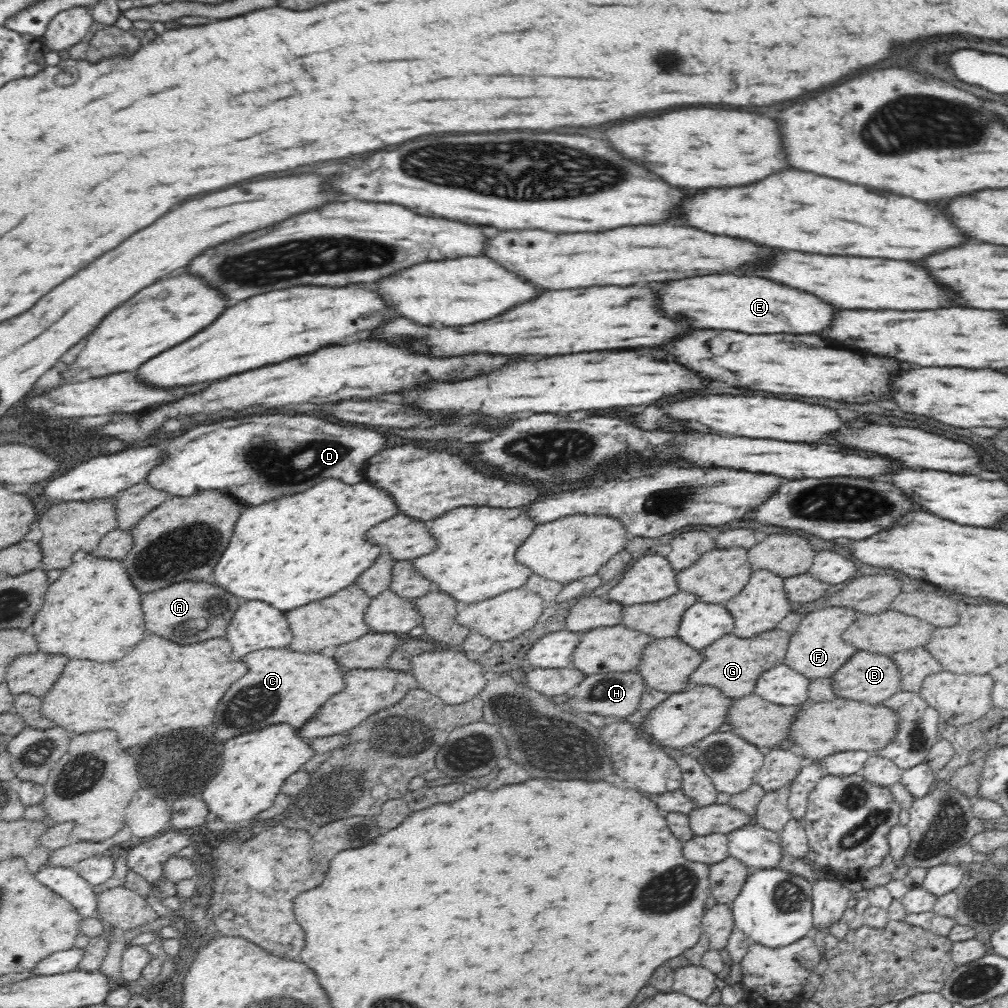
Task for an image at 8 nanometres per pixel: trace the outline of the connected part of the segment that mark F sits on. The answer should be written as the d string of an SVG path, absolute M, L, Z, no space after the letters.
M832 605L822 606L802 616L798 629L790 638L785 664L806 678L831 678L858 651L856 647L846 643L842 636L860 616L860 612L849 606Z

